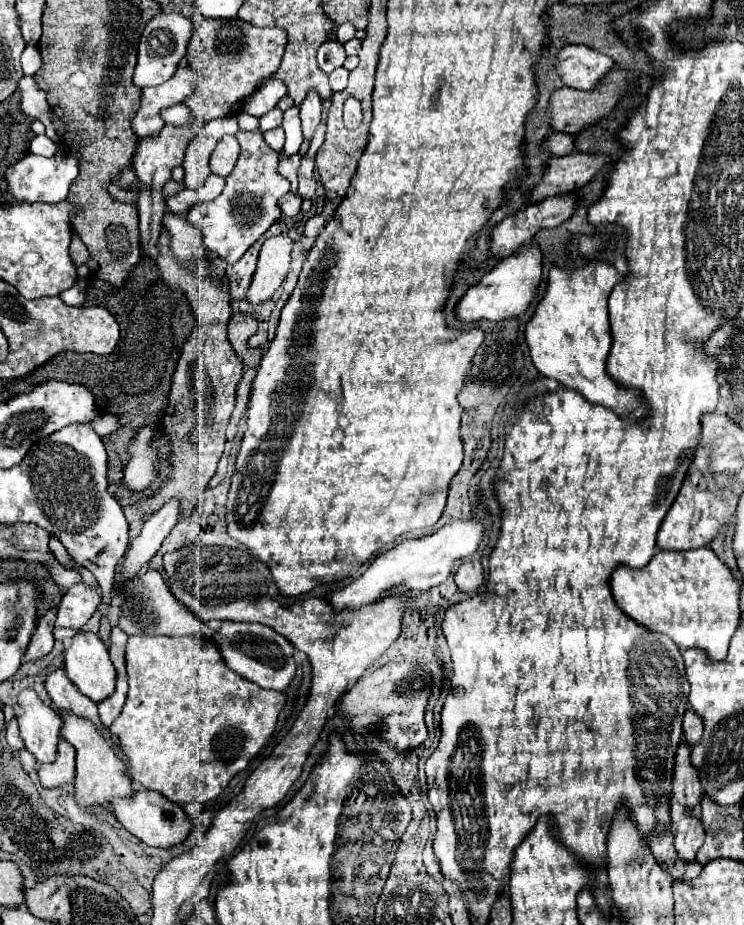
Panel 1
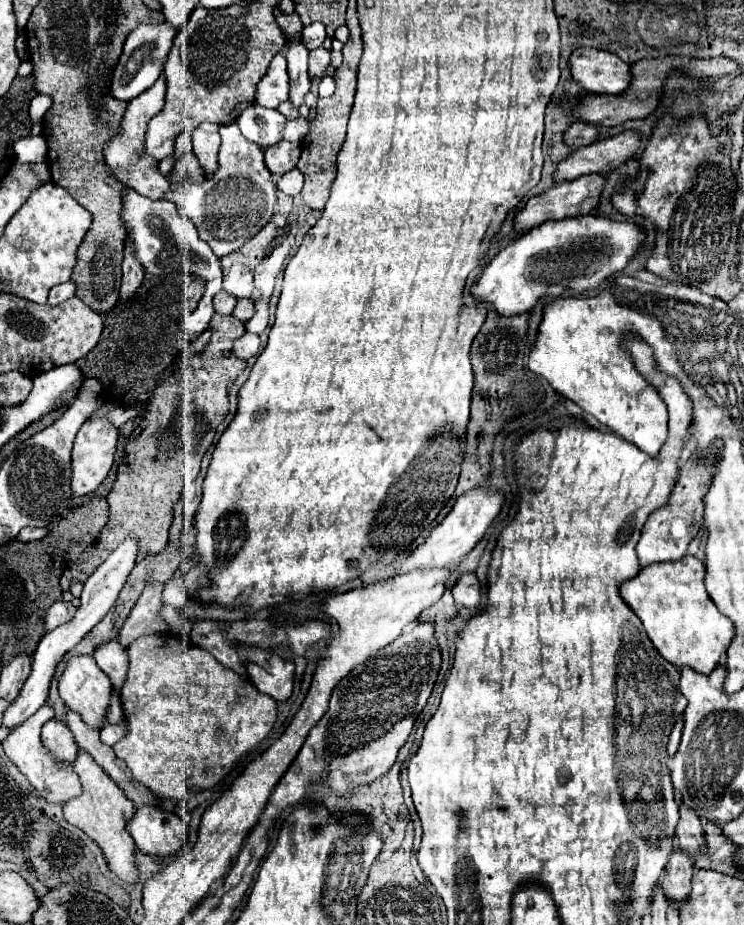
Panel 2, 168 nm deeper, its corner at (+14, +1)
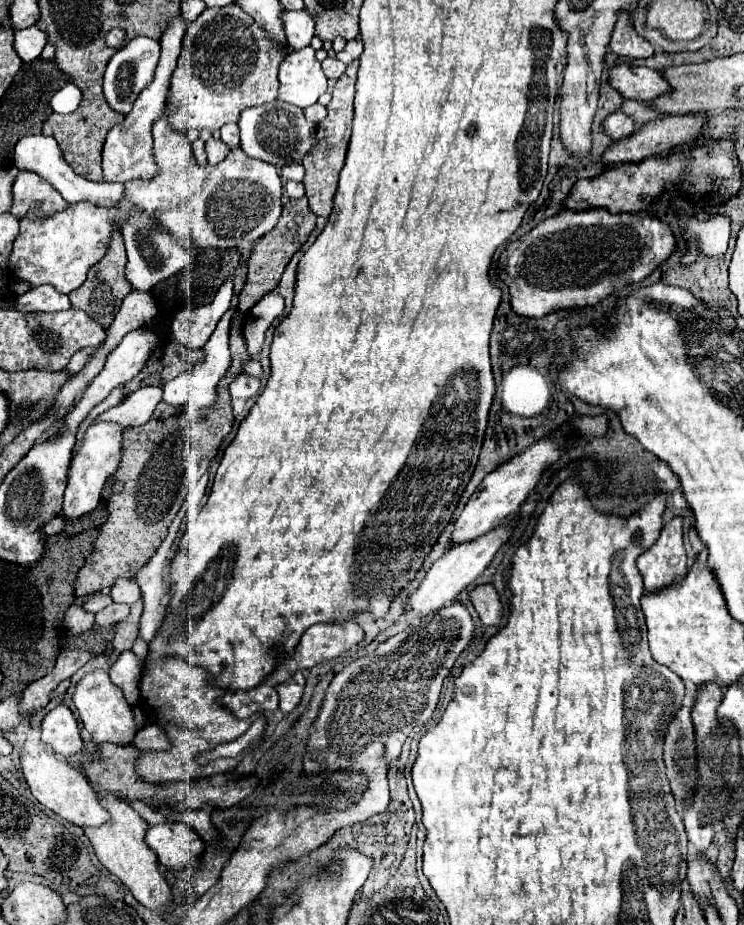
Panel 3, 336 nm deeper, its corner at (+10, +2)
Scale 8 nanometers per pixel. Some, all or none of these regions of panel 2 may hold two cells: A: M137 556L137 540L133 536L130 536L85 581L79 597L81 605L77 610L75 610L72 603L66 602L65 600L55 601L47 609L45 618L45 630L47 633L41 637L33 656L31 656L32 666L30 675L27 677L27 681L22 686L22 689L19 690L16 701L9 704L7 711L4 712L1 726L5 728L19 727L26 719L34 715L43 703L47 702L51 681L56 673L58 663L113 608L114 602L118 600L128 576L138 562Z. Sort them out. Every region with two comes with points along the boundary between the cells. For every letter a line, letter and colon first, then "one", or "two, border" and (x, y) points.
A: two, border (75, 610), (70, 620), (59, 624), (47, 632)

